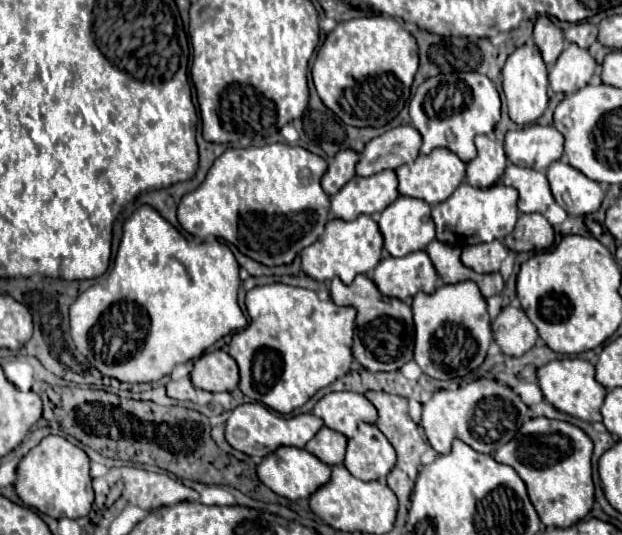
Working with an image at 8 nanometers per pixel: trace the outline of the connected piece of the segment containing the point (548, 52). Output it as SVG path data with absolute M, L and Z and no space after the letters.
M538 17L534 23L534 43L540 47L544 63L552 65L564 51L564 33L548 17Z

